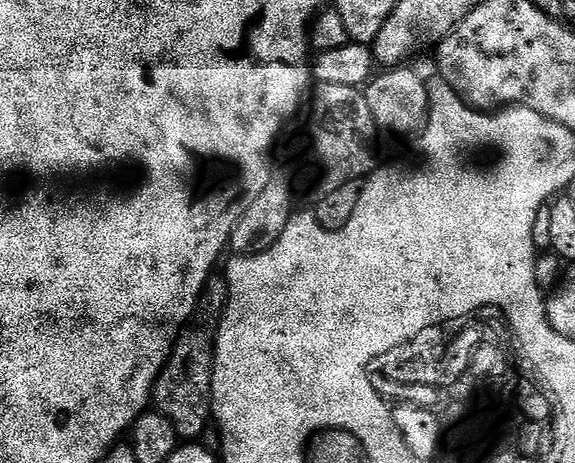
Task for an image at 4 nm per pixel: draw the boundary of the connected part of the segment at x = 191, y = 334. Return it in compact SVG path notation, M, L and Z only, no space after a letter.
M223 275L208 277L208 285L192 317L184 323L184 329L176 338L176 344L168 356L162 374L156 379L154 404L158 411L176 427L177 437L192 442L209 431L212 415L212 367L216 357L216 339L222 322L222 314L228 305L228 282Z

